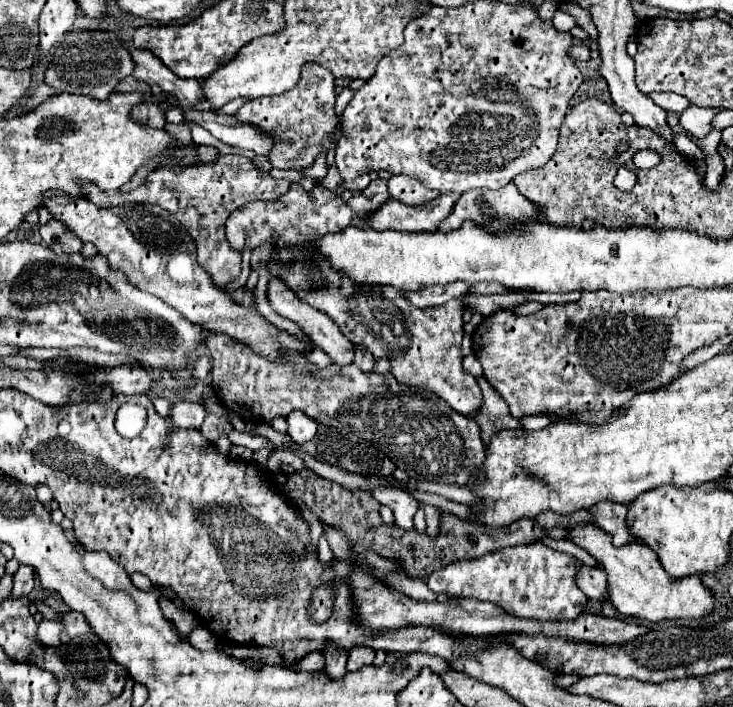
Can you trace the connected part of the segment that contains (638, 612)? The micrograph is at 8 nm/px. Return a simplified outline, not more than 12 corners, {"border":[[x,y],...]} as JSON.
{"border":[[570,529],[608,573],[610,601],[652,623],[702,619],[714,595],[672,579],[644,543]]}

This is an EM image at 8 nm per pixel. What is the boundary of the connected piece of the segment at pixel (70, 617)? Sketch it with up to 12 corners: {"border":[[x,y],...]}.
{"border":[[70,611],[64,627],[70,637],[90,633],[82,613]]}

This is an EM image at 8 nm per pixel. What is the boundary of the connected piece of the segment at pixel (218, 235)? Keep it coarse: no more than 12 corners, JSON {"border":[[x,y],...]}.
{"border":[[242,155],[156,169],[130,191],[86,185],[98,207],[156,203],[192,235],[216,287],[240,275],[224,223],[290,187]]}

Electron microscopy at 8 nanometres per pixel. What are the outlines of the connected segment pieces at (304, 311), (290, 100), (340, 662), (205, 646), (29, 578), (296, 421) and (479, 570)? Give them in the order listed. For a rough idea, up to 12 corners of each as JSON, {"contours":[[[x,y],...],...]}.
{"contours":[[[278,277],[266,295],[278,315],[344,367],[352,343],[326,313],[300,301]],[[306,63],[294,89],[236,119],[274,137],[268,161],[306,171],[336,147],[334,75]],[[326,645],[326,675],[344,677],[346,649]],[[204,625],[194,629],[188,639],[196,649],[210,651],[216,637]],[[20,565],[14,573],[12,597],[30,595],[34,569]],[[290,413],[288,435],[298,445],[316,435],[318,423]],[[542,541],[454,561],[434,593],[572,621],[580,561]]]}

